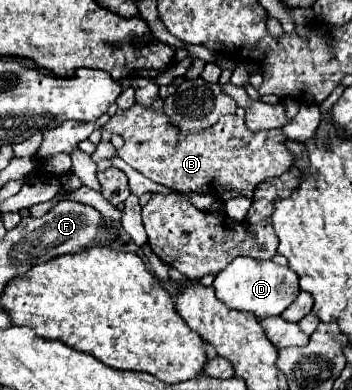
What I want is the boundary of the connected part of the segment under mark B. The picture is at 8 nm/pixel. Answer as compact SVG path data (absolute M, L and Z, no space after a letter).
M159 98L153 108L145 108L141 104L127 110L119 108L101 128L101 131L123 136L125 144L117 154L153 182L185 194L193 190L209 194L211 188L211 192L221 200L229 200L233 196L253 198L253 190L259 182L281 176L281 172L285 172L293 162L293 154L285 148L285 134L279 128L251 132L245 128L243 118L231 114L219 118L215 126L203 132L181 134L167 122L161 104L163 98Z

